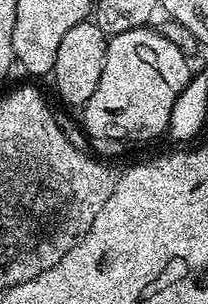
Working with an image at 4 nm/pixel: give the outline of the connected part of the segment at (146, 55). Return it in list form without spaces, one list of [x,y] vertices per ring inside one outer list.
[[[147,25],[128,33],[109,36],[100,85],[96,85],[96,93],[92,93],[80,116],[81,126],[91,140],[99,139],[102,143],[142,143],[167,130],[172,107],[192,76],[192,63],[184,57],[184,53],[180,53],[180,49],[176,49],[176,45],[172,45],[172,41],[168,41],[168,37],[162,35],[161,30],[154,28],[153,31],[152,28]]]

